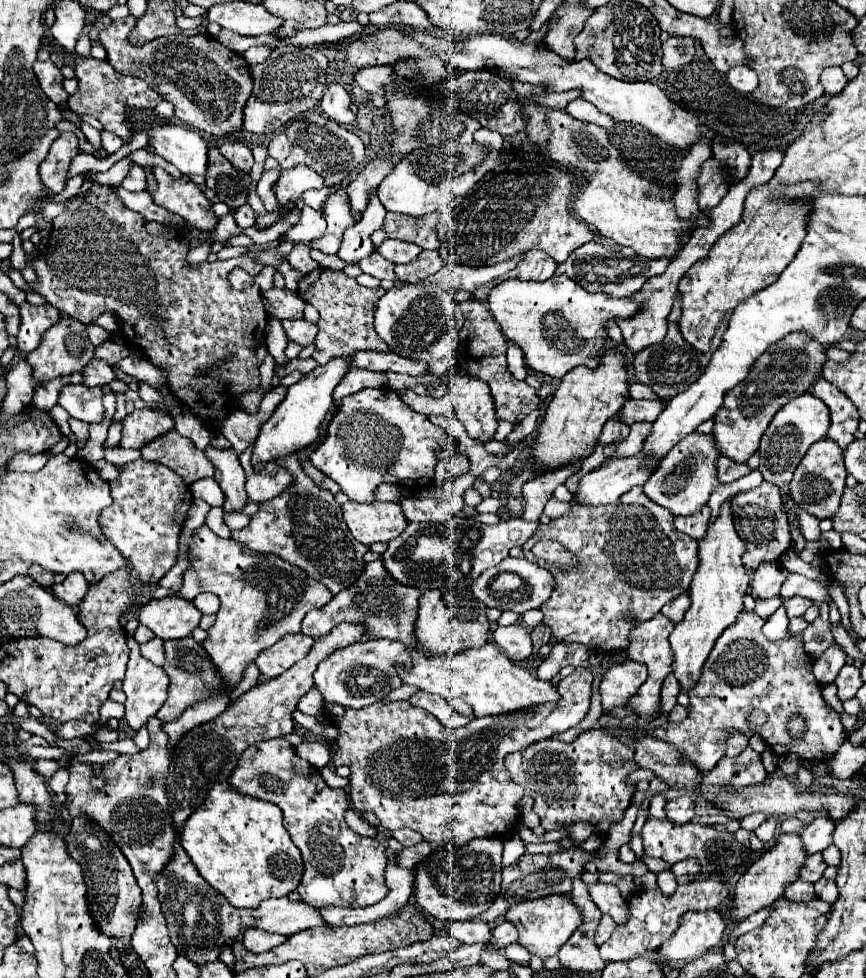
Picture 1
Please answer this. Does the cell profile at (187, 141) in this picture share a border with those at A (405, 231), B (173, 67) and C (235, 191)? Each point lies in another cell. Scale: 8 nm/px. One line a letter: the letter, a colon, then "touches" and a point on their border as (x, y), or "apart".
A: apart
B: touches (190, 127)
C: touches (207, 162)

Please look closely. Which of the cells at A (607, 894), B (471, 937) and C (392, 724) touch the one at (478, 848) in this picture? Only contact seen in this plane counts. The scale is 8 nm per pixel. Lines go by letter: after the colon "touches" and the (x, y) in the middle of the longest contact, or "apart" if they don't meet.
A: apart
B: touches (461, 920)
C: touches (470, 840)

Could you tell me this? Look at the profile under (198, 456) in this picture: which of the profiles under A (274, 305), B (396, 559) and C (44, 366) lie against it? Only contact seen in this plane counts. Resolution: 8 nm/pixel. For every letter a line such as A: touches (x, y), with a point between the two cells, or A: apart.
A: apart
B: apart
C: apart

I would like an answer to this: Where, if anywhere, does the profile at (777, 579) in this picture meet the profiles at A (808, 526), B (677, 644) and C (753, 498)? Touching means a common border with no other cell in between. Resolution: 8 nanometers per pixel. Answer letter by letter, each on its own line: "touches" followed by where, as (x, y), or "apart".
A: apart
B: touches (749, 583)
C: touches (764, 562)

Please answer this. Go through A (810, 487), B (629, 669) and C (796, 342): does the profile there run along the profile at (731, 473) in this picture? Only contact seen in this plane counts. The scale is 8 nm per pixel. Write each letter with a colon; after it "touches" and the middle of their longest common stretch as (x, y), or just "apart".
A: apart
B: apart
C: touches (733, 459)

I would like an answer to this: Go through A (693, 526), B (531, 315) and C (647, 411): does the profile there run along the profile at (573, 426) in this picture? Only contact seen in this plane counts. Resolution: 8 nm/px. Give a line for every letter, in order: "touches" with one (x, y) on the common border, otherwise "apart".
A: apart
B: touches (585, 365)
C: touches (622, 405)

